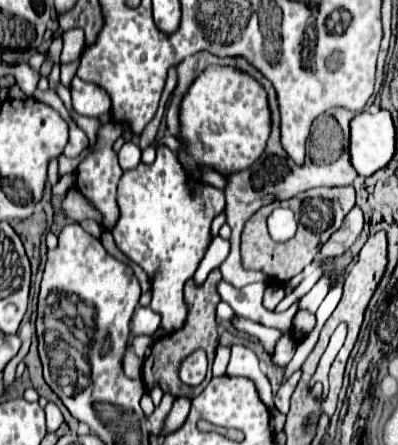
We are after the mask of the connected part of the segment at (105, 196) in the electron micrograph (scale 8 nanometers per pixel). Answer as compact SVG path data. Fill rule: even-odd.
M104 126L98 132L98 144L94 152L78 166L76 176L78 176L78 190L102 212L104 216L104 228L110 230L118 218L118 206L116 206L116 184L122 176L122 168L118 166L118 156L112 150L112 142L118 140L122 134L122 126Z

